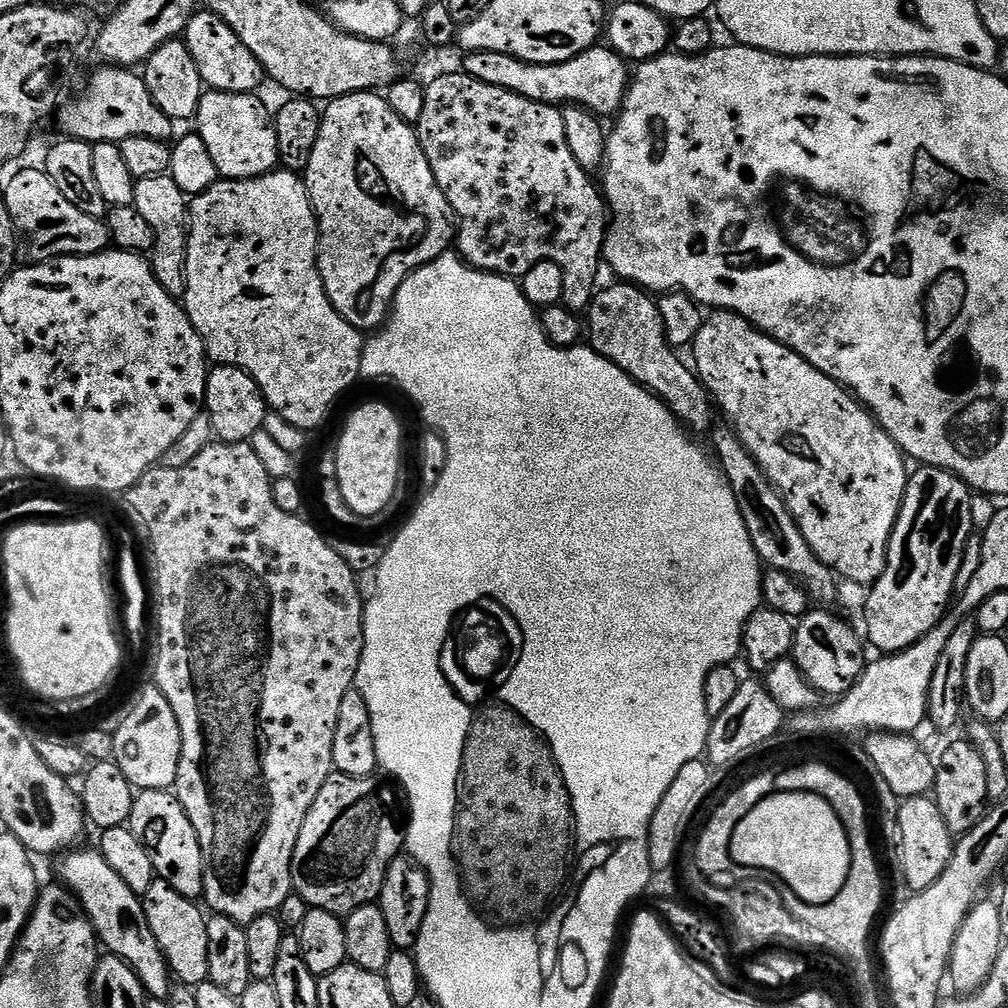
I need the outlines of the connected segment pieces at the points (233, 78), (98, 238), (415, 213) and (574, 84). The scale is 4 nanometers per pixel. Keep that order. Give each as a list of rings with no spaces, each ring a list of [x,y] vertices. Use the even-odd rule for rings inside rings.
[[[207,10],[197,11],[182,37],[187,44],[190,54],[194,58],[194,66],[198,66],[200,79],[209,89],[218,92],[247,92],[257,91],[260,83],[265,83],[266,73],[263,66],[246,50],[246,42],[226,26],[222,18],[218,18],[213,12]]]
[[[36,168],[16,172],[2,188],[8,213],[22,237],[22,260],[25,265],[43,264],[57,256],[93,256],[109,247],[108,225],[101,217],[82,214],[78,206],[62,195],[48,173]]]
[[[369,90],[355,92],[349,96],[339,96],[337,100],[327,101],[320,118],[318,142],[314,142],[310,162],[302,173],[304,183],[308,185],[312,208],[316,212],[316,219],[320,225],[320,250],[316,254],[316,265],[320,267],[320,277],[324,283],[324,289],[330,302],[338,310],[338,314],[342,314],[342,318],[346,318],[346,322],[350,322],[355,328],[361,330],[379,329],[387,320],[388,313],[392,310],[392,304],[396,301],[396,291],[402,286],[405,278],[424,264],[429,264],[432,260],[437,260],[438,257],[445,255],[451,249],[448,248],[451,244],[453,247],[458,236],[456,215],[452,213],[452,207],[446,194],[442,194],[442,190],[434,178],[434,170],[430,170],[430,162],[426,162],[426,154],[420,145],[417,129],[402,118],[398,118],[398,114],[394,114],[394,110],[383,95],[376,95],[380,94]]]
[[[607,46],[587,48],[581,56],[561,64],[527,64],[525,60],[493,52],[469,52],[463,58],[463,71],[490,86],[505,88],[519,96],[540,100],[543,104],[578,104],[601,118],[619,113],[624,97],[628,95],[629,65],[623,56]]]

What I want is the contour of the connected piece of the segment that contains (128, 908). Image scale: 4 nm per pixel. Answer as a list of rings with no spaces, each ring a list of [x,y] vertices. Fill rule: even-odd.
[[[68,850],[59,857],[59,879],[75,895],[83,915],[88,917],[91,927],[96,929],[99,943],[103,947],[105,944],[111,955],[121,956],[135,969],[151,999],[168,1000],[174,987],[173,971],[159,946],[158,938],[154,936],[154,930],[150,930],[141,893],[130,890],[130,886],[126,886],[126,882],[114,874],[110,862],[106,862],[100,851],[78,851]]]

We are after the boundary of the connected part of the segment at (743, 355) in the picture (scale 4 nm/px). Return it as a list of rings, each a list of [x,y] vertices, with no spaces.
[[[716,310],[705,315],[702,330],[698,330],[698,338],[690,345],[691,352],[693,358],[696,359],[694,371],[707,388],[708,395],[718,405],[719,411],[721,408],[728,415],[729,421],[727,420],[727,423],[732,431],[746,446],[746,450],[750,450],[750,454],[756,459],[758,466],[762,466],[762,470],[770,478],[770,482],[784,497],[790,514],[796,519],[806,542],[812,547],[812,553],[826,567],[831,568],[841,577],[849,576],[856,584],[873,585],[886,566],[888,543],[899,516],[900,507],[903,504],[903,496],[906,494],[910,475],[910,468],[904,465],[906,457],[894,442],[894,438],[890,438],[890,434],[876,421],[876,417],[843,384],[830,379],[826,374],[822,374],[822,370],[818,370],[810,362],[806,362],[806,358],[802,358],[793,348],[779,344],[773,336],[767,336],[765,332],[761,332],[759,328],[754,327],[752,323],[739,316],[737,312]]]

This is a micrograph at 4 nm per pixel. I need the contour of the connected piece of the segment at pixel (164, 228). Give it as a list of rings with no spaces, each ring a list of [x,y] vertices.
[[[141,176],[136,180],[132,204],[150,222],[154,242],[150,253],[152,273],[158,278],[162,290],[177,298],[186,290],[186,258],[188,257],[188,224],[186,223],[186,197],[171,176]]]

